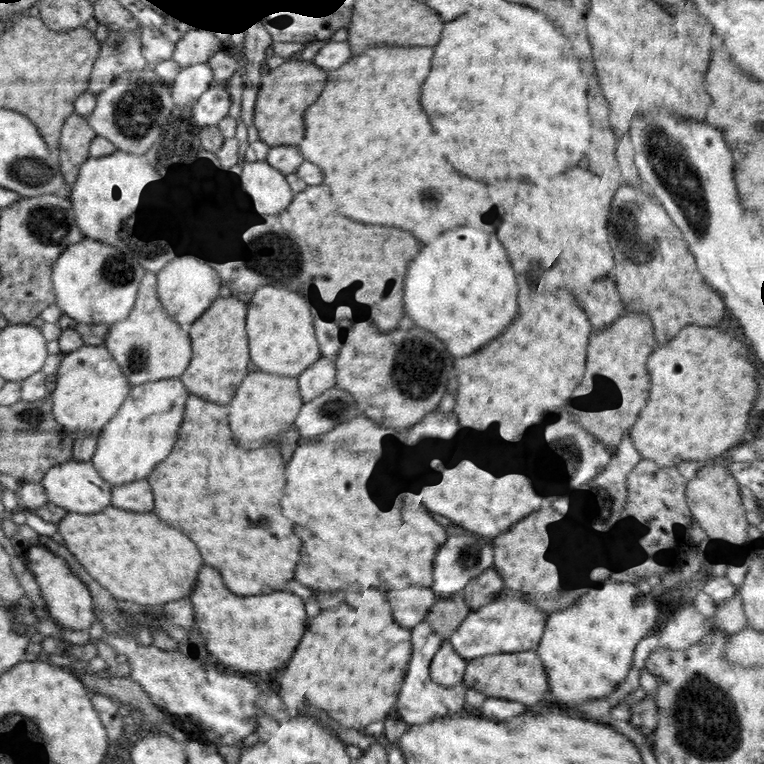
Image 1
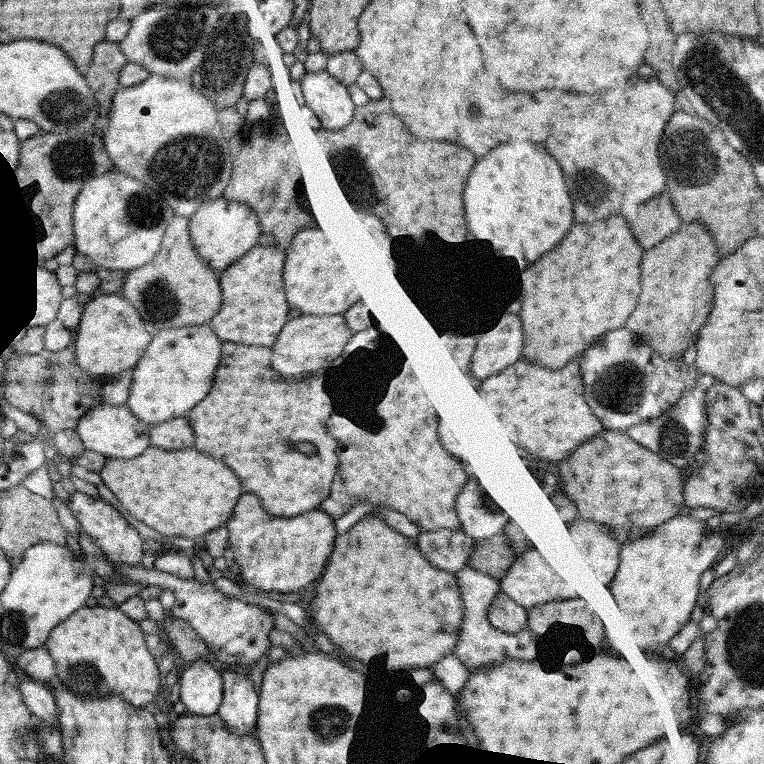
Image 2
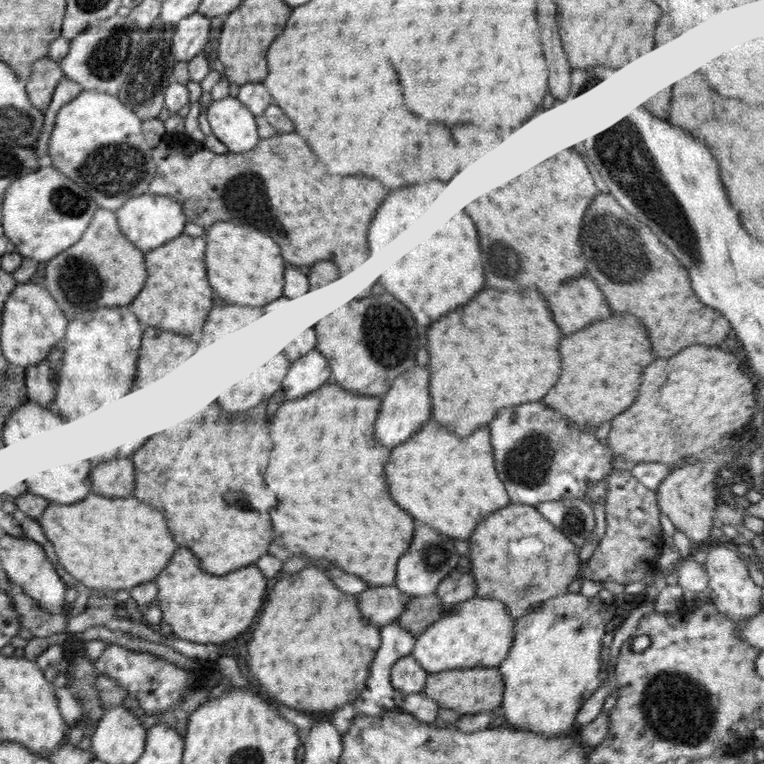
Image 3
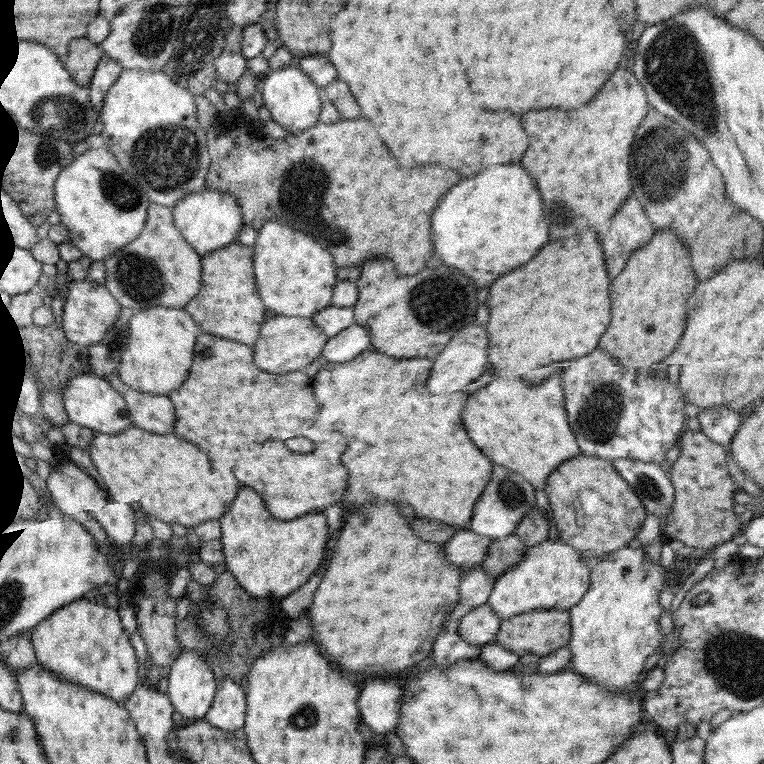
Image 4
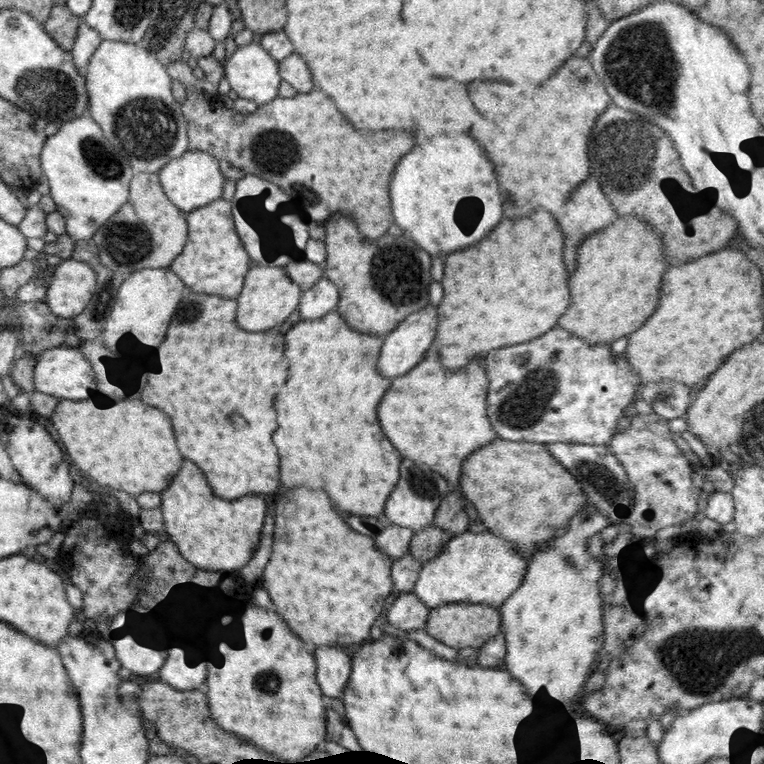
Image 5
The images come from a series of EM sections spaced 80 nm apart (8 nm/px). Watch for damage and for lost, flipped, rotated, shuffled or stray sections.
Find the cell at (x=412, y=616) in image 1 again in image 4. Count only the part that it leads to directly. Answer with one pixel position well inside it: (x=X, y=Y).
(x=467, y=549)

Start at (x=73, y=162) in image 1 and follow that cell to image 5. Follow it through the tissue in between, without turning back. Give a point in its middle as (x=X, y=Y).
(x=63, y=26)

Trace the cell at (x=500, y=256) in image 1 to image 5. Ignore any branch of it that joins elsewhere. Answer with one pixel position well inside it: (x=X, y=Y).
(x=445, y=196)

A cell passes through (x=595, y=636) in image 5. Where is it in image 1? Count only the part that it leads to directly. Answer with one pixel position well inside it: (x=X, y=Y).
(x=587, y=647)

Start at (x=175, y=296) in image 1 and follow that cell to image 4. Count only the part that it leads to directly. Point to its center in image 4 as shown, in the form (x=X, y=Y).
(x=207, y=221)

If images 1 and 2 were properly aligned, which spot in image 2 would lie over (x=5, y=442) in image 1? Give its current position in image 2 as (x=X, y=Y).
(x=31, y=394)

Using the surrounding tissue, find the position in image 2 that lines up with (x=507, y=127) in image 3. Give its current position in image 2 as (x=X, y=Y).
(x=600, y=85)

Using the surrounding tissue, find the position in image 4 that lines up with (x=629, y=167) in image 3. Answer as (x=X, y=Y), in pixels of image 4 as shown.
(x=680, y=83)

